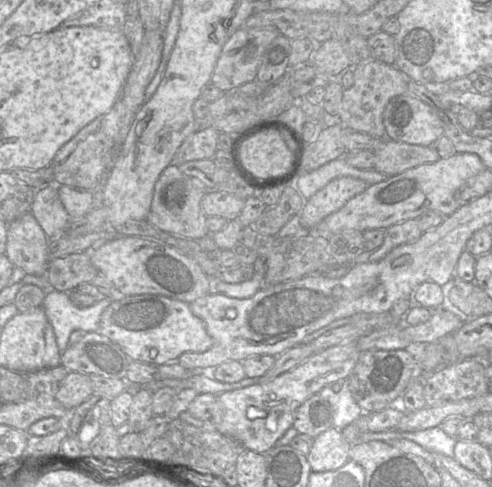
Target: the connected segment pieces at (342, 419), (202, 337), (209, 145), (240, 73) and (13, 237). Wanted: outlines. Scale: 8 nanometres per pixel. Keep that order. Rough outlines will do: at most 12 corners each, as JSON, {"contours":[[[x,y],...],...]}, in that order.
{"contours":[[[346,379],[340,392],[330,385],[319,394],[331,405],[332,427],[339,431],[363,413]],[[125,296],[97,331],[155,366],[213,345],[190,304]],[[197,130],[181,144],[174,164],[212,159],[219,134]],[[274,27],[239,28],[211,83],[225,93],[256,80]],[[31,212],[7,225],[5,255],[46,275],[50,239]]]}

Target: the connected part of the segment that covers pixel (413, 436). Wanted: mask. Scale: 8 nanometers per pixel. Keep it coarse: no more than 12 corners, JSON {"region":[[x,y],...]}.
{"region":[[441,427],[413,432],[367,432],[359,442],[407,439],[430,453],[454,458],[457,439]]}

